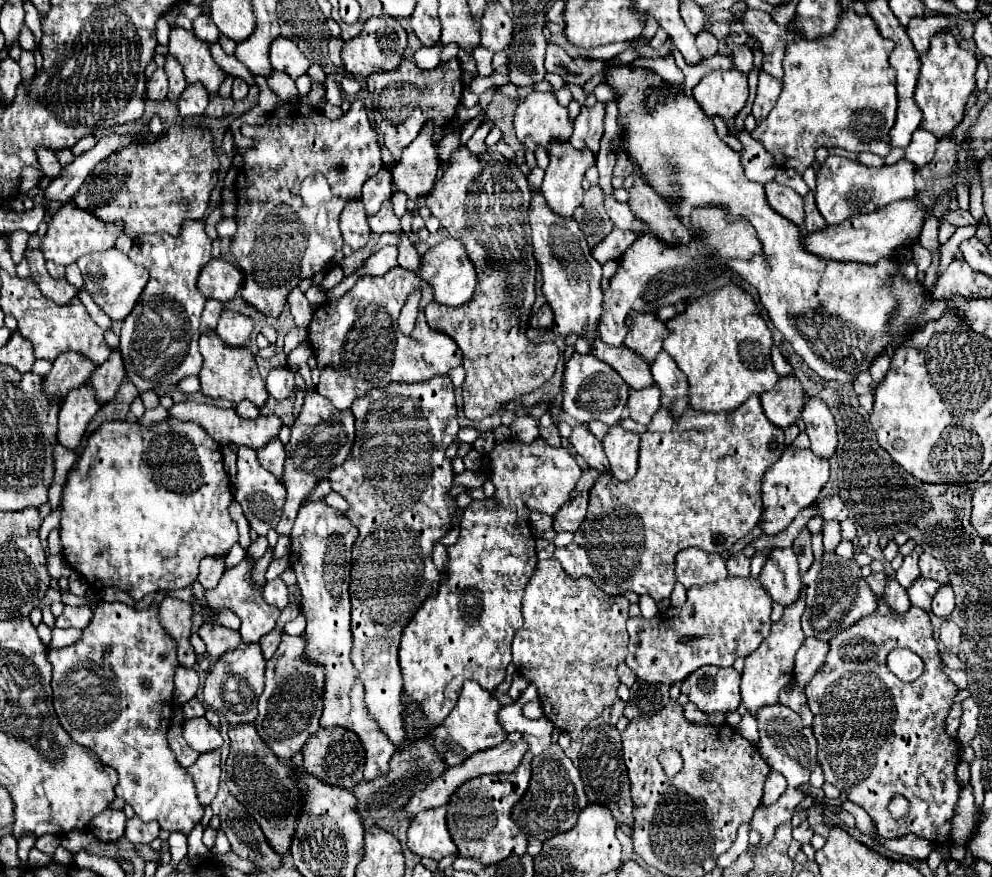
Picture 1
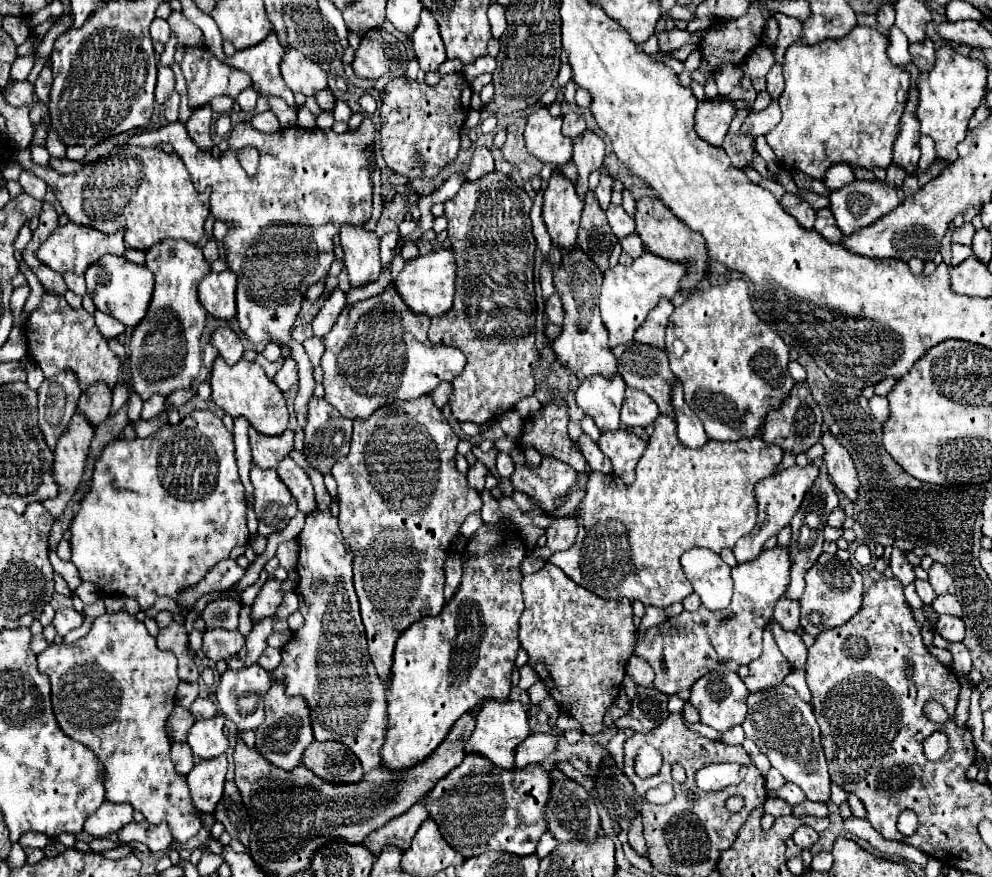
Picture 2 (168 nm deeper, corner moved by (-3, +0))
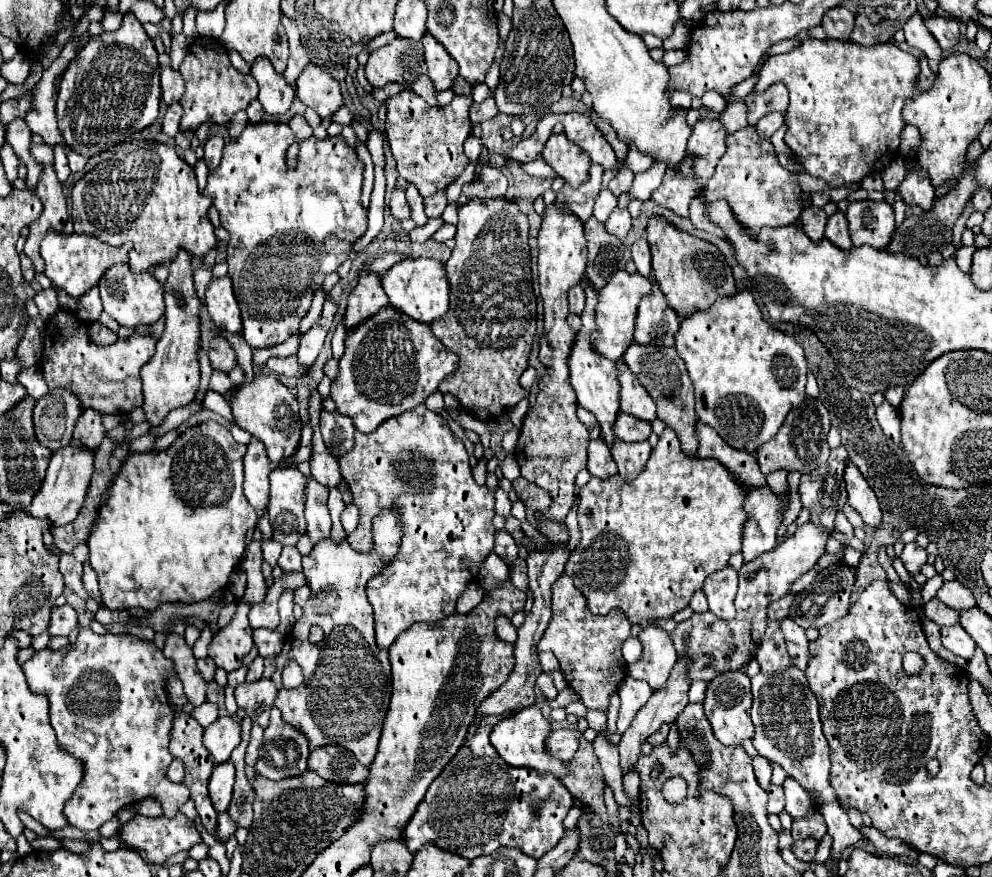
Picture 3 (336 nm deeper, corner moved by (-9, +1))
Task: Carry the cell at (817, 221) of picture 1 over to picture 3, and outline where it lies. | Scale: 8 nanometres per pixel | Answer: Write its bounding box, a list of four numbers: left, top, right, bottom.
[824,211,852,249]

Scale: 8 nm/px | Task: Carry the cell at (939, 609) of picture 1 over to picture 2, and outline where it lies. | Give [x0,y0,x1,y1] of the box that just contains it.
[938,616,966,644]

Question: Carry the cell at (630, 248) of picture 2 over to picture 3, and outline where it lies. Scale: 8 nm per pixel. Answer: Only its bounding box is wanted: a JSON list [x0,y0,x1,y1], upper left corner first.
[632,239,650,275]

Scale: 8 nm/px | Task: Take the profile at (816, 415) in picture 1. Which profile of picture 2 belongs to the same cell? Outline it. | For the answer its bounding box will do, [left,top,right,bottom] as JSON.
[820,432,858,502]

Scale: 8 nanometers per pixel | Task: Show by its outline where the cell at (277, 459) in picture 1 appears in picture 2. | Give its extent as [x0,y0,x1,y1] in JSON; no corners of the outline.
[278,458,316,516]

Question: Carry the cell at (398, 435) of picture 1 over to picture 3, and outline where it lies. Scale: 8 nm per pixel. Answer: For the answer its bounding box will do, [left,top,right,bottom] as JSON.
[340,405,494,649]

